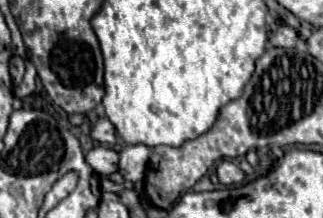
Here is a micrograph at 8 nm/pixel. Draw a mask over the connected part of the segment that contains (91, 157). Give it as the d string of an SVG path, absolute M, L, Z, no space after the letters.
M94 147L92 151L86 153L86 163L100 173L102 177L110 177L112 173L116 173L120 167L120 157L114 149L110 147Z

